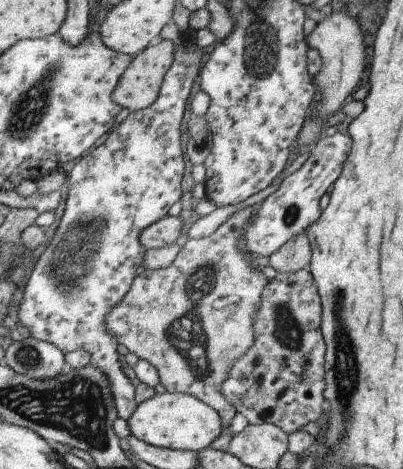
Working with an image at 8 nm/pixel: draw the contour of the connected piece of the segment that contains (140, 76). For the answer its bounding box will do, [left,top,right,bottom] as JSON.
[112,40,176,111]

